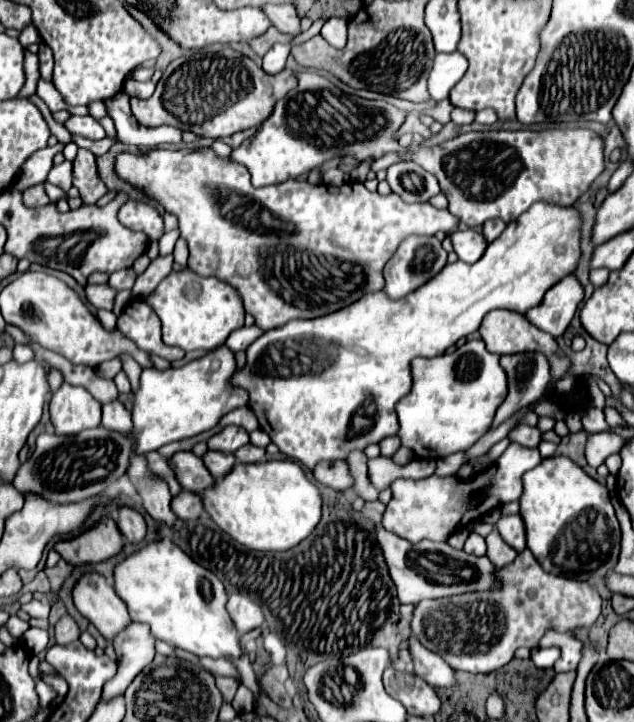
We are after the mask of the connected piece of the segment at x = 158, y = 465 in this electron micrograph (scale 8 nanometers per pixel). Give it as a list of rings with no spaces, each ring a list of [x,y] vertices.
[[[151,451],[151,453],[147,453],[147,455],[145,455],[145,459],[147,459],[147,467],[149,467],[149,471],[151,471],[155,477],[163,479],[163,481],[169,485],[169,489],[171,489],[171,495],[173,495],[173,497],[175,497],[175,495],[179,495],[179,493],[183,491],[181,483],[177,481],[175,471],[173,471],[173,469],[171,469],[171,465],[169,465],[169,457],[163,457],[161,453]]]

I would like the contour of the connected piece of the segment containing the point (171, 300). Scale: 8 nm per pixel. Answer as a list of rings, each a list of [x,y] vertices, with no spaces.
[[[191,269],[169,273],[157,289],[145,297],[145,303],[153,307],[163,323],[163,341],[167,345],[181,347],[183,351],[211,351],[223,345],[231,331],[243,327],[245,317],[243,303],[229,283],[217,277],[195,275]]]

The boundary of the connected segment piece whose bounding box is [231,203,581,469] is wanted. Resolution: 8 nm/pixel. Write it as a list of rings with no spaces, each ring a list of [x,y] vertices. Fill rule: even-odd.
[[[535,203],[515,223],[509,223],[507,229],[493,243],[487,245],[487,251],[483,253],[483,257],[477,263],[469,265],[465,261],[455,261],[451,265],[445,265],[443,271],[439,271],[439,275],[435,275],[435,279],[427,281],[423,287],[415,289],[411,295],[407,295],[407,297],[403,297],[399,301],[391,301],[383,291],[367,293],[367,295],[363,295],[363,299],[359,299],[351,307],[343,307],[343,311],[335,311],[331,315],[317,317],[317,319],[295,319],[295,321],[291,321],[291,323],[287,323],[283,327],[277,327],[275,331],[265,331],[253,345],[249,345],[249,349],[247,349],[247,361],[245,361],[245,365],[241,369],[237,369],[233,373],[231,385],[239,387],[239,389],[245,389],[249,393],[249,403],[247,405],[253,409],[253,413],[255,413],[255,417],[259,421],[259,427],[271,437],[271,441],[279,447],[279,451],[283,455],[303,463],[309,469],[315,469],[315,465],[321,463],[321,461],[347,459],[349,453],[363,451],[367,445],[379,443],[381,439],[397,433],[399,423],[397,423],[397,415],[395,415],[395,405],[413,387],[411,361],[415,357],[419,357],[419,355],[443,355],[461,337],[467,337],[469,333],[477,331],[481,327],[481,323],[483,323],[483,317],[489,311],[507,309],[507,311],[515,311],[515,313],[525,315],[531,307],[535,307],[543,299],[543,295],[545,295],[545,291],[549,287],[559,283],[563,277],[567,277],[575,269],[579,255],[581,255],[581,251],[579,251],[579,217],[577,217],[577,211],[573,207],[561,209],[561,207],[553,207],[553,205],[547,205],[547,203]]]

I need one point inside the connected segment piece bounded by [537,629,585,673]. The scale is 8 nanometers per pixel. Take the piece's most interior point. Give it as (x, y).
(571, 648)

